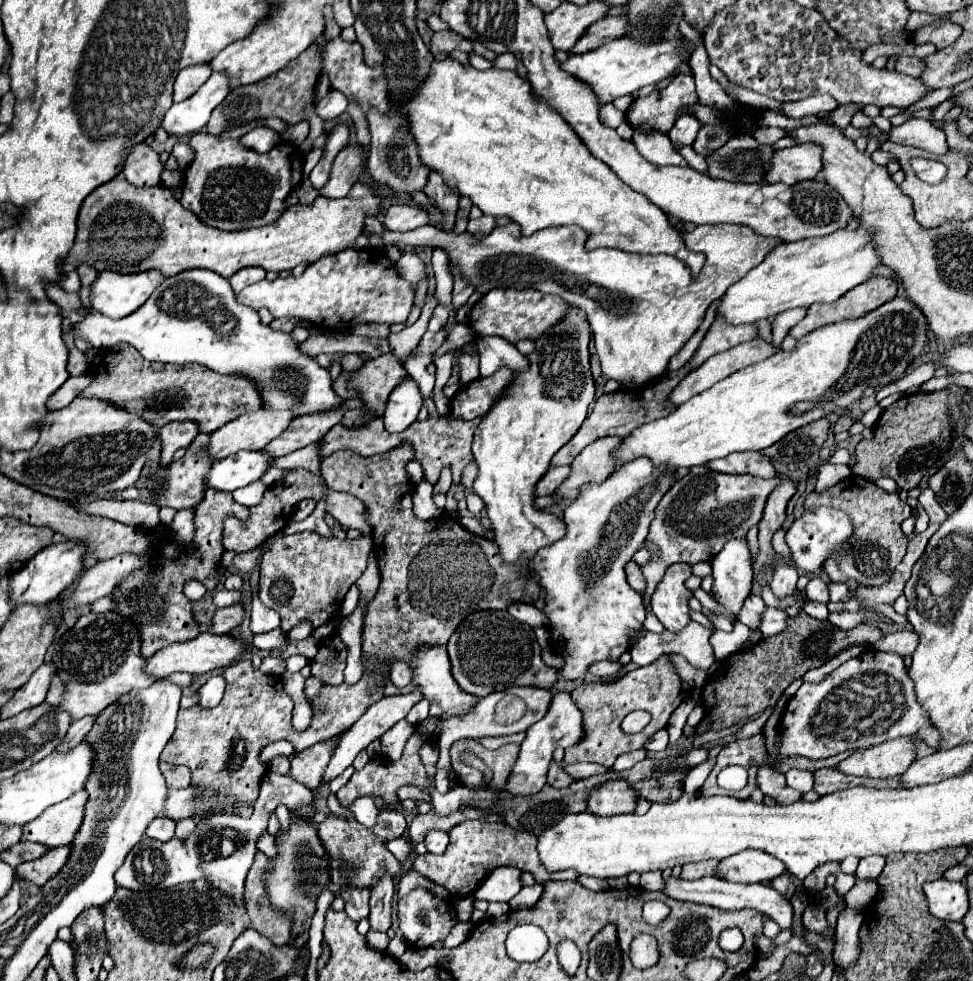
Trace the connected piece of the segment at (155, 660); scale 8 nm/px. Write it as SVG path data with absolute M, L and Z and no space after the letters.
M199 633L195 639L181 641L181 643L171 643L165 649L159 649L159 653L155 653L153 657L147 659L145 673L149 677L155 677L155 679L169 677L171 673L177 673L177 671L201 675L201 673L207 673L207 671L231 665L243 653L243 647L245 647L245 641L235 639L235 637L227 637L227 635L215 637L211 633Z

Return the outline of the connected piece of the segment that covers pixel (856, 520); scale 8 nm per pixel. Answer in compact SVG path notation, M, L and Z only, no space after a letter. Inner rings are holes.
M849 475L823 493L809 493L803 507L805 511L813 511L817 507L841 509L851 519L853 535L843 543L843 555L835 553L823 563L823 569L831 581L845 583L847 579L855 579L861 585L883 585L889 581L907 549L907 537L901 531L901 523L911 515L911 507L903 503L897 493L887 493L873 481L861 479L859 475Z

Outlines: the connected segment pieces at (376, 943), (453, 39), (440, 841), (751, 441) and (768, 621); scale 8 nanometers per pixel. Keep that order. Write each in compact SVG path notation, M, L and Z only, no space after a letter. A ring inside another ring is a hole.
M369 931L367 933L367 945L371 945L373 949L379 949L379 951L385 951L387 945L389 945L389 937L387 937L387 933Z
M441 31L433 35L431 41L431 53L441 53L441 51L471 51L471 41L469 39L461 39L461 35L457 35L455 31Z
M431 831L431 833L427 833L427 837L425 837L425 847L427 847L427 851L429 851L429 853L435 853L435 855L443 853L443 851L447 849L447 843L449 843L449 835L447 835L445 831Z
M899 297L867 313L867 317L859 317L859 321L843 321L843 323L835 323L835 325L827 325L823 329L811 331L797 343L795 351L781 351L761 363L749 365L721 379L719 383L705 389L703 393L691 397L687 403L679 405L667 417L661 417L659 421L651 421L631 431L613 449L615 471L621 465L639 457L651 459L655 467L677 471L681 467L705 465L733 451L761 451L777 443L789 431L795 431L821 417L827 417L829 413L833 413L835 407L849 407L863 395L865 387L877 389L897 381L905 373L909 363L923 353L925 341L927 341L927 323L923 319L923 313L919 313L919 309L911 305L911 301L899 299ZM801 403L805 403L805 409L797 415L791 415L791 407Z
M767 607L761 615L761 623L759 623L759 631L763 633L763 637L771 637L779 631L783 631L783 627L787 625L787 615L781 609L771 609Z

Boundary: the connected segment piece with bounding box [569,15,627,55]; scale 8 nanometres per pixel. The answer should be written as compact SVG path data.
M623 15L621 17L603 17L585 29L581 39L575 43L575 47L569 53L577 55L577 53L593 51L595 47L599 47L603 43L623 37L625 33L627 33L627 19Z

